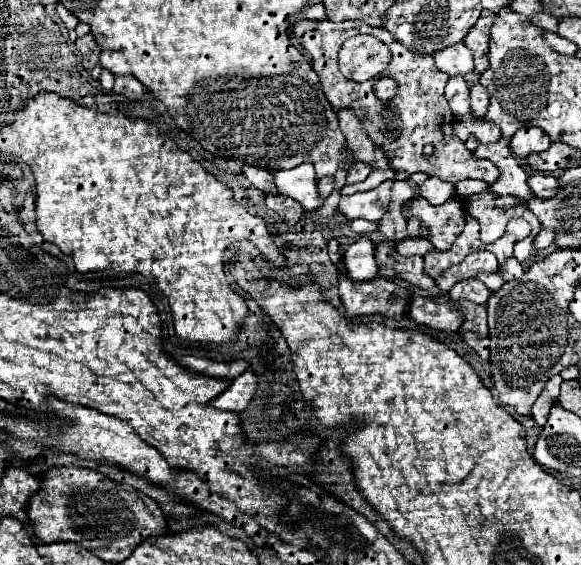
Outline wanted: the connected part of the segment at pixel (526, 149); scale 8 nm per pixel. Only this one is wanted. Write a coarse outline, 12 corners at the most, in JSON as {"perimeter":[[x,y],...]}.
{"perimeter":[[539,127],[519,129],[511,137],[515,157],[547,151],[549,135]]}

